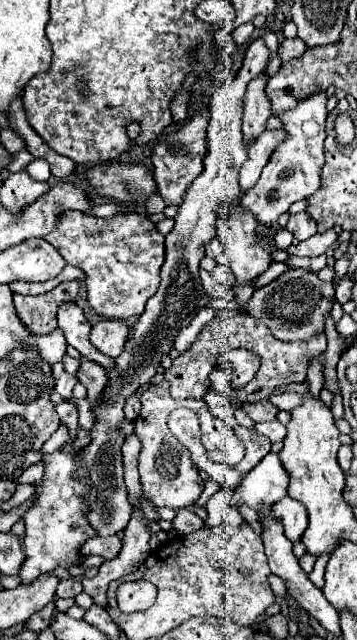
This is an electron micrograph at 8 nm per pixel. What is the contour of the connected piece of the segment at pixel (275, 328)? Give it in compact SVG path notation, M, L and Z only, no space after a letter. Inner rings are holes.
M289 268L271 284L253 292L247 302L247 314L265 322L269 332L281 342L305 342L325 330L325 320L335 300L335 286L321 282L319 276L305 268Z

